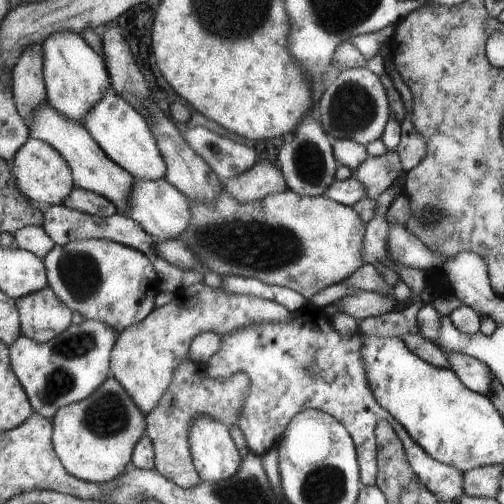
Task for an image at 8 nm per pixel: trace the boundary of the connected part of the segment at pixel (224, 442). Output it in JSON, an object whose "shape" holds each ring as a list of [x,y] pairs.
{"shape":[[[198,416],[192,422],[191,428],[191,453],[194,457],[194,465],[204,482],[220,482],[234,476],[243,466],[244,453],[240,452],[234,437],[226,424],[220,420],[212,420],[212,416]]]}

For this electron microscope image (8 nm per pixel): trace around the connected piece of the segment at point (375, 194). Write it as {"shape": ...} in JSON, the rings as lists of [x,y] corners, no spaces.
{"shape":[[[395,150],[378,157],[369,156],[364,164],[354,172],[354,176],[367,190],[367,198],[377,201],[403,172],[401,159]]]}

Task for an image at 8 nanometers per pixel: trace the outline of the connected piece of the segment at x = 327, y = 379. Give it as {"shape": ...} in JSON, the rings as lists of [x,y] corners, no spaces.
{"shape":[[[308,303],[302,309],[294,312],[294,319],[275,322],[261,321],[258,324],[248,324],[248,328],[240,328],[238,332],[228,332],[221,337],[220,350],[216,352],[206,363],[208,376],[224,380],[234,376],[236,372],[244,372],[251,380],[253,392],[248,396],[243,411],[240,412],[238,427],[246,437],[246,444],[254,454],[263,456],[267,451],[277,447],[279,441],[290,426],[295,417],[304,410],[321,409],[342,422],[348,430],[356,449],[359,450],[360,481],[364,486],[375,486],[378,480],[378,442],[375,440],[375,429],[382,420],[388,420],[396,430],[400,440],[403,441],[407,452],[407,460],[412,471],[419,477],[421,485],[438,496],[441,500],[460,500],[464,496],[463,474],[451,465],[444,465],[430,457],[414,440],[407,429],[388,413],[382,405],[376,401],[375,394],[371,390],[371,382],[367,376],[367,369],[363,360],[364,340],[362,334],[344,337],[340,330],[332,323],[332,315],[321,308],[316,308]]]}

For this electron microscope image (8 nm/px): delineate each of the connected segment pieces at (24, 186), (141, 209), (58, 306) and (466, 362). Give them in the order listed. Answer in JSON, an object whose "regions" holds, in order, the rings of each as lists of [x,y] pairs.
{"regions":[[[[30,138],[18,151],[16,158],[12,161],[12,167],[14,178],[22,194],[36,202],[51,206],[64,205],[72,192],[76,190],[75,172],[71,164],[58,148],[54,148],[46,140]]],[[[133,178],[134,190],[132,190],[132,196],[130,196],[130,208],[124,215],[128,215],[128,218],[132,218],[136,224],[140,224],[148,234],[158,240],[178,240],[188,230],[190,218],[192,218],[188,197],[165,178],[158,180]]],[[[52,286],[19,298],[18,302],[23,318],[23,334],[32,340],[50,342],[73,325],[74,311]]],[[[448,353],[447,360],[450,368],[468,389],[482,395],[490,395],[493,373],[483,361],[459,353]]]]}

